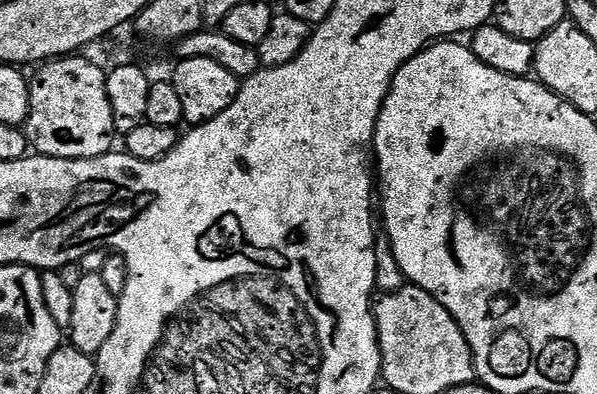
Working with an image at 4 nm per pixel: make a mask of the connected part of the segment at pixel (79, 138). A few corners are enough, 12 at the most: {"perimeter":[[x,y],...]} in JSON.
{"perimeter":[[41,63],[22,125],[33,153],[89,160],[117,135],[106,72]]}

